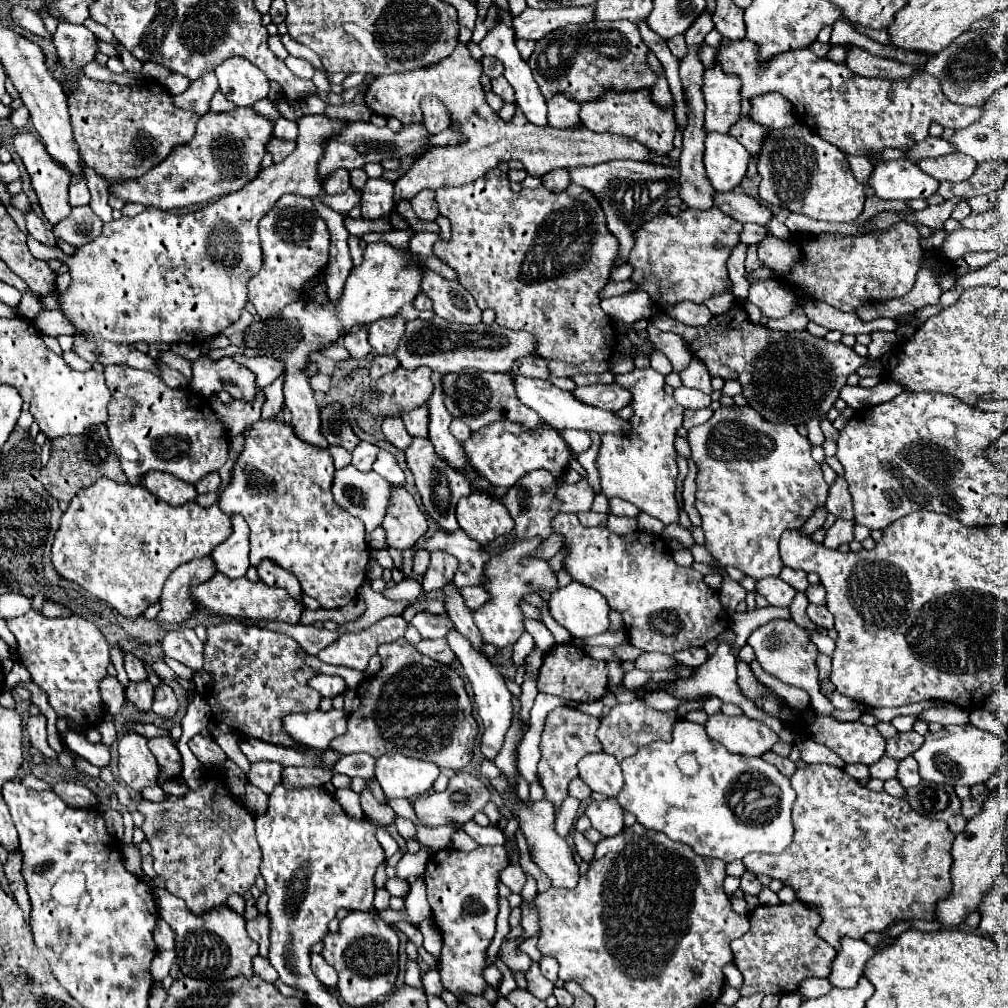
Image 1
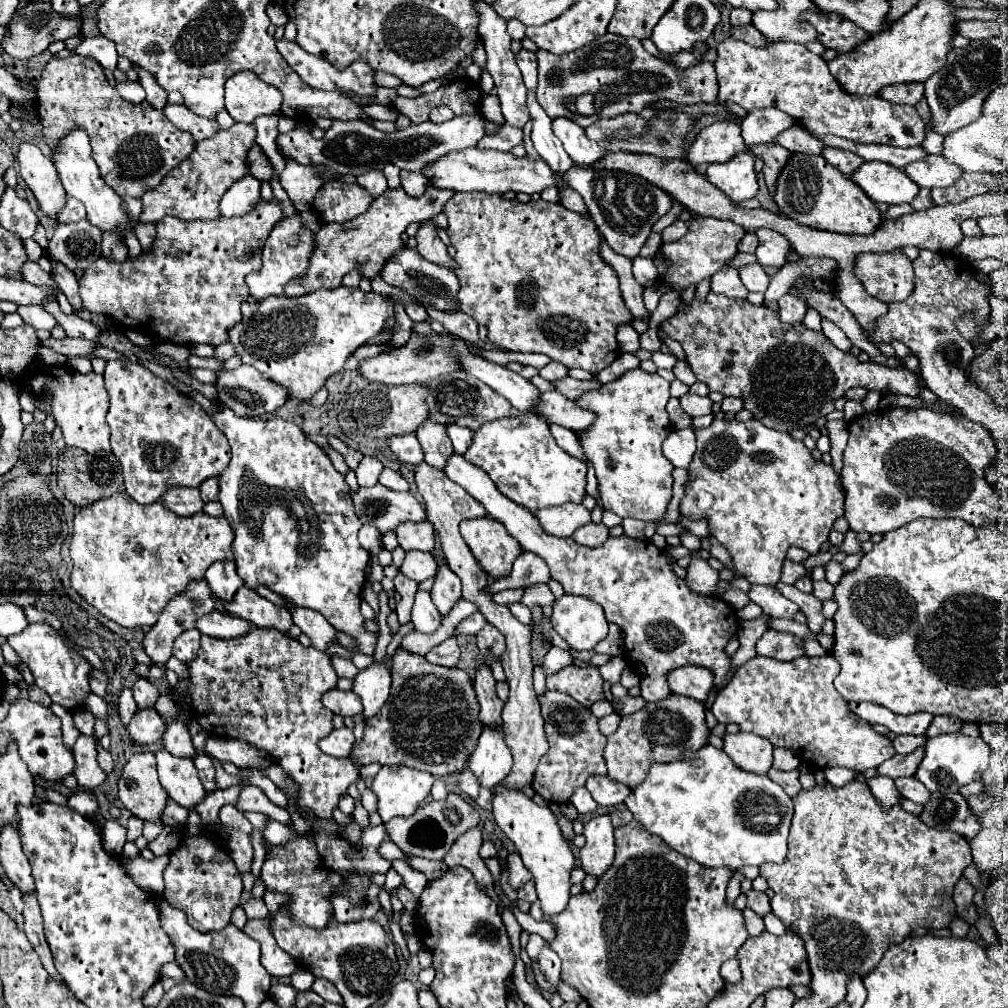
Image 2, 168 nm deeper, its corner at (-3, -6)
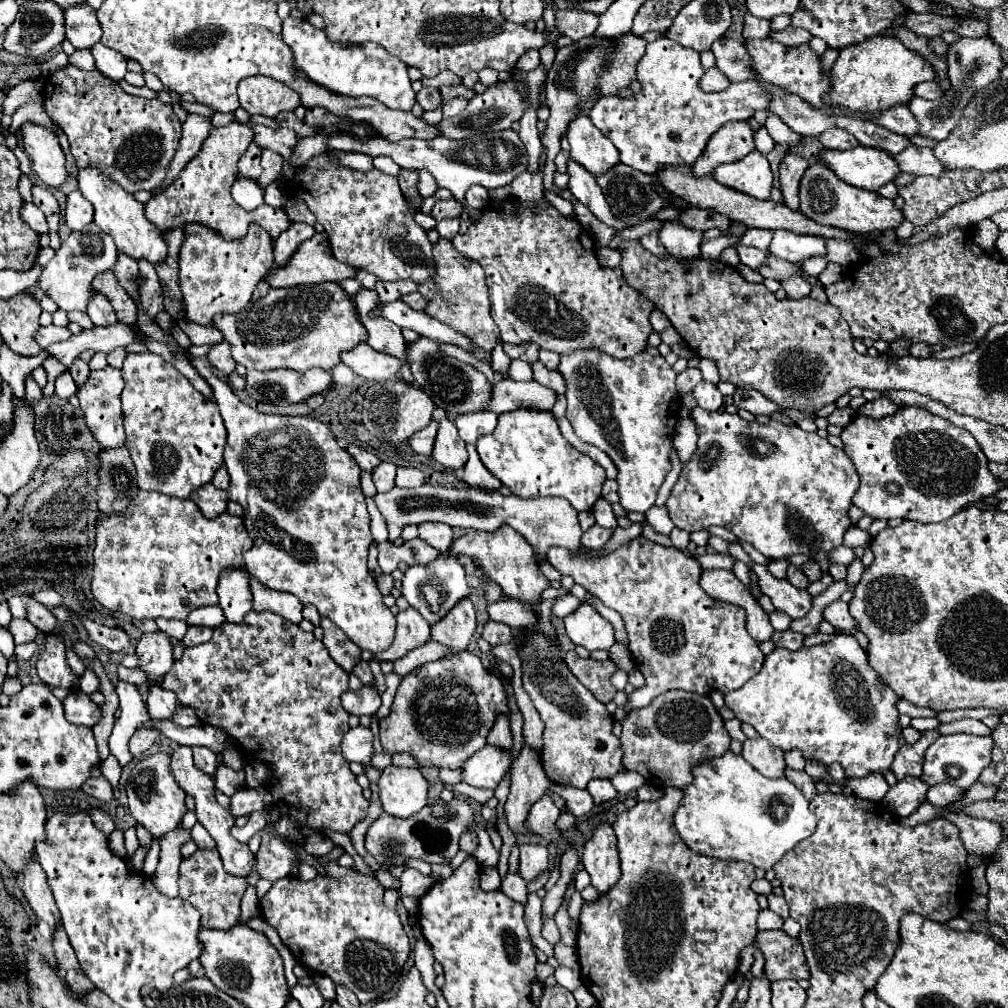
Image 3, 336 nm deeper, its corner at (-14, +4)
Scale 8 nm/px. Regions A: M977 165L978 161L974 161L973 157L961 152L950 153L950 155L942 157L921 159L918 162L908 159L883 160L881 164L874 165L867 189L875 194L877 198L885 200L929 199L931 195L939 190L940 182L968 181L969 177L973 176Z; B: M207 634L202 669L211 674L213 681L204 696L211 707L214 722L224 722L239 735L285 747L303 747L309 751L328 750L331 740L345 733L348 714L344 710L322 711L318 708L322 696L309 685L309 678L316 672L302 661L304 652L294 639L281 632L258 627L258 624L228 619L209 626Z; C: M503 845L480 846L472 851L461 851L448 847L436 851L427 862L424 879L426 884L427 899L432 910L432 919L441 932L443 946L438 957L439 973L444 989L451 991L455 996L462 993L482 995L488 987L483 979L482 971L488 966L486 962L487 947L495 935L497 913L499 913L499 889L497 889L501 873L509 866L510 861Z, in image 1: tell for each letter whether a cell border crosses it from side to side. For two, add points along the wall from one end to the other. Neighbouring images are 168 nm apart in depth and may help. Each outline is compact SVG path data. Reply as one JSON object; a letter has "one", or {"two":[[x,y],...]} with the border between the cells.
{"A":{"two":[[918,162],[918,166],[923,171],[933,176],[939,182]]},"B":{"two":[[317,709],[288,712],[281,719],[281,727],[284,732],[301,746]]},"C":"one"}

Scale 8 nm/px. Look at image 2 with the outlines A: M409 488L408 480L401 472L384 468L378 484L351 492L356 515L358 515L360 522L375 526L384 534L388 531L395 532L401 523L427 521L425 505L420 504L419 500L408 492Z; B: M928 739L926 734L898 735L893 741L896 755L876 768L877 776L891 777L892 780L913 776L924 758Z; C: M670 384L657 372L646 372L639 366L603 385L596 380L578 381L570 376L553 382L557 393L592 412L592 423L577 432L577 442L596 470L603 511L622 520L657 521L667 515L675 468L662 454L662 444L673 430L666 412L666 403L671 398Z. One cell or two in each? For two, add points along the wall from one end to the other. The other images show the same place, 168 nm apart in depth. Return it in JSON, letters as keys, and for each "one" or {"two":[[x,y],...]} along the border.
{"A":{"two":[[378,482],[388,489],[407,492]]},"B":{"two":[[924,747],[916,748],[908,754],[896,754]]},"C":{"two":[[601,386],[586,390],[575,400]]}}

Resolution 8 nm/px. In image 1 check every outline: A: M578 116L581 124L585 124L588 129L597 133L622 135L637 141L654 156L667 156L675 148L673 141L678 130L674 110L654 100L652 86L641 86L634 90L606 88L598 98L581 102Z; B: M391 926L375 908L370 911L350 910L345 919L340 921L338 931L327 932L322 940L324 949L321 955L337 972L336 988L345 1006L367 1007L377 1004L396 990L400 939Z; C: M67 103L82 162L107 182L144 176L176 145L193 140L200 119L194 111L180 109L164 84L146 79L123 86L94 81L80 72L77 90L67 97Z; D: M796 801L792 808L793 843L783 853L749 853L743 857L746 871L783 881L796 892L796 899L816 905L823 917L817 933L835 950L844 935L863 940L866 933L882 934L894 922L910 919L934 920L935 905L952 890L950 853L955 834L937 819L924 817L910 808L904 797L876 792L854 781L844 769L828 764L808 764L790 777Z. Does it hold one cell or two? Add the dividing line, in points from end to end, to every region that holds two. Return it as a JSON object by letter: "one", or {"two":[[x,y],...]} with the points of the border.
{"A":"one","B":"one","C":"one","D":"one"}

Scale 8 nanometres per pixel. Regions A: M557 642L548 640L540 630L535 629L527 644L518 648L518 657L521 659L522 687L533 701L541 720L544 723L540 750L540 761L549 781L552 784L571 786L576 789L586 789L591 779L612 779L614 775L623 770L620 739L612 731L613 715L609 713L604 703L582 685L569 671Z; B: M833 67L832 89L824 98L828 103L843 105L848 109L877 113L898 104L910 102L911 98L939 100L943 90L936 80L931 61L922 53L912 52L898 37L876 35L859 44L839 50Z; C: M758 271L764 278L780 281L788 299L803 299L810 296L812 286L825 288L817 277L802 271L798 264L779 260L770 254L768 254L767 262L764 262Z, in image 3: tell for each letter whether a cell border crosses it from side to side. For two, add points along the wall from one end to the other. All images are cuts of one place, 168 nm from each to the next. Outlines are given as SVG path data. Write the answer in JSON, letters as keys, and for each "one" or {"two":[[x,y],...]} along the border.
{"A":"one","B":{"two":[[935,80],[919,82],[912,89],[914,97]]},"C":{"two":[[780,282],[785,278],[796,275],[804,278],[812,285]]}}

